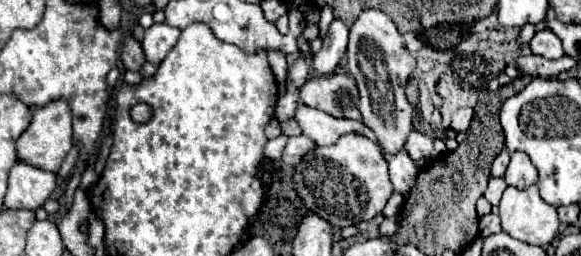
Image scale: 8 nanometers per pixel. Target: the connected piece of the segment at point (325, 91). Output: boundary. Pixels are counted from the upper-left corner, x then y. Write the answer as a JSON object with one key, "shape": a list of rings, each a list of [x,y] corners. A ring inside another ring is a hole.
{"shape":[[[350,75],[314,77],[300,89],[300,101],[332,117],[360,119],[358,89]]]}

